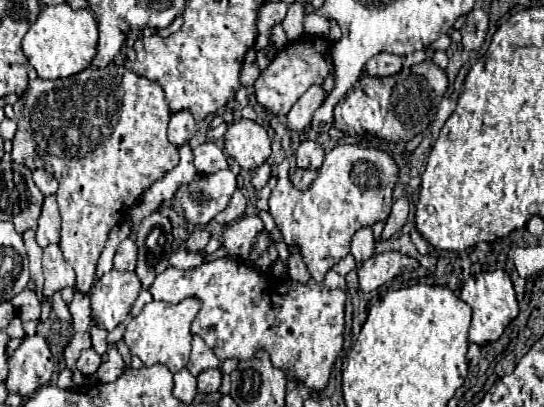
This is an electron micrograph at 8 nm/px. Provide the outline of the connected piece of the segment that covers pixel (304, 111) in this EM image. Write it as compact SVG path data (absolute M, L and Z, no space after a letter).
M311 86L291 108L287 114L287 126L291 130L303 130L309 122L313 112L323 104L325 100L325 88L323 86Z

